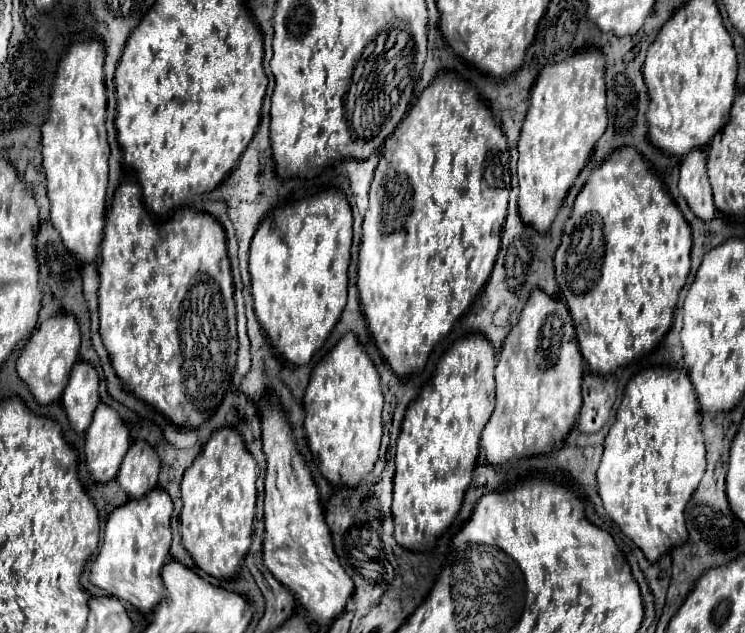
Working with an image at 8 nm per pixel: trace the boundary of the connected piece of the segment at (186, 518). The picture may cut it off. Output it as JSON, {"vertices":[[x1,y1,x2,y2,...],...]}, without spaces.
{"vertices":[[231,427,213,431,201,455,183,475,183,509,179,515,181,541,197,567,217,579,231,577,251,545,257,501,255,481,257,463,245,449,241,435]]}

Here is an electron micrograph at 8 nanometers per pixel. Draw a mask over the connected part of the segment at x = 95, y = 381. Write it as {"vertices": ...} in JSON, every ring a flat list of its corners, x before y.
{"vertices":[[75,363,61,403,67,411,71,427,77,433,83,433,91,425,93,411,99,405,99,375,91,363]]}

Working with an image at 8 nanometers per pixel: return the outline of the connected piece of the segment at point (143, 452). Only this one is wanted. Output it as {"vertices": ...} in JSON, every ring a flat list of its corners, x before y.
{"vertices":[[135,441,123,457,117,481,131,499,141,499,147,491,157,487,159,457,147,441]]}

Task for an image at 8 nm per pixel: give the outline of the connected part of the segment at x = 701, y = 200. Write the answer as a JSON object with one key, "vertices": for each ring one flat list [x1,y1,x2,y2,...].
{"vertices":[[695,149,683,157,679,191,687,199,693,213,699,215,703,221,709,221,717,215,713,195,711,195,711,185,707,179,707,151,705,149]]}

